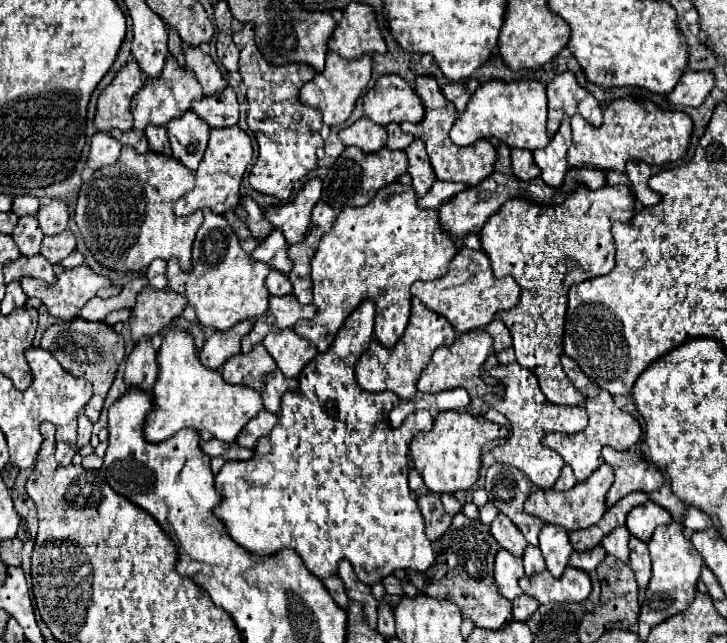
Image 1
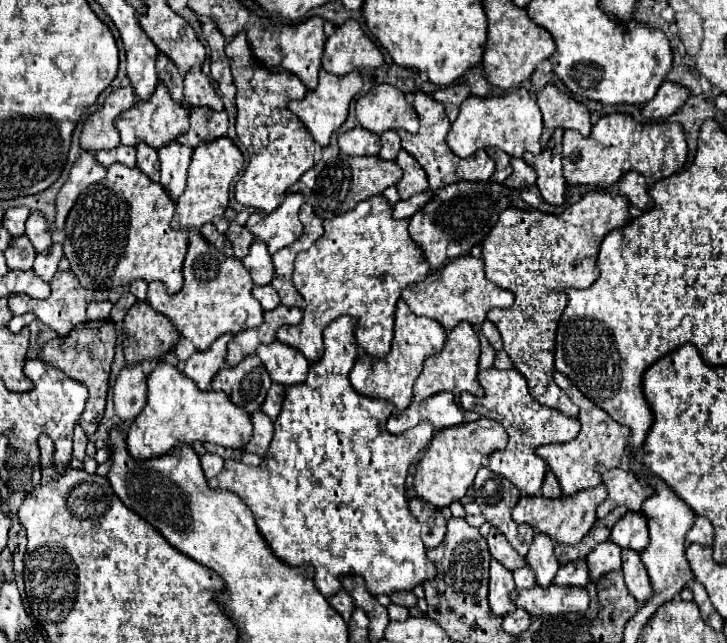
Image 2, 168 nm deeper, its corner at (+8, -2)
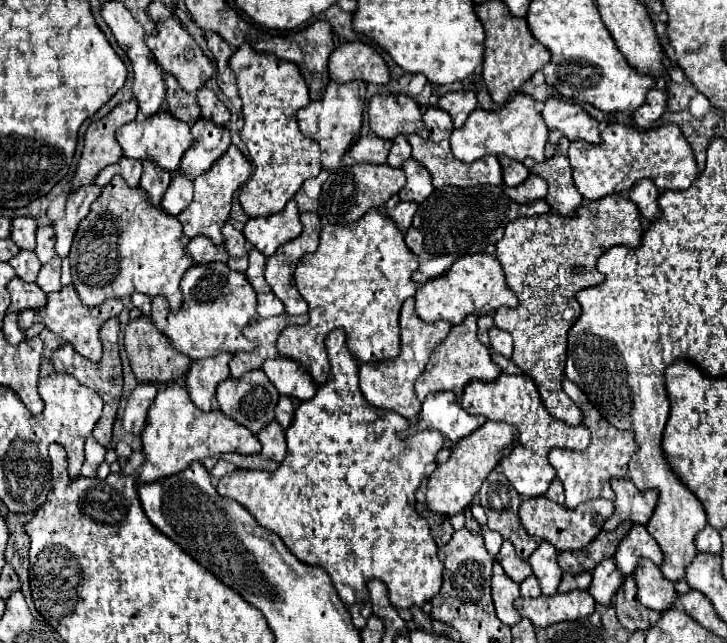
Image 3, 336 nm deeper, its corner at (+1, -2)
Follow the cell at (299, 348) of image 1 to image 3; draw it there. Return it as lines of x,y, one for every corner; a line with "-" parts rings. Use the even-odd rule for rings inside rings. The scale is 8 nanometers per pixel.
277,356
275,360
265,360
263,372
281,396
305,402
317,392
317,386
315,382
311,382
311,376
307,376
307,370
301,364
295,364
295,360
285,360
281,356

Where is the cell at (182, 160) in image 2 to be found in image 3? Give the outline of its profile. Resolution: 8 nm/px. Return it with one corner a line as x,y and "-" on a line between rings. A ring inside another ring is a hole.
175,172
173,182
161,200
163,212
179,216
191,204
191,200
193,200
193,182
187,180
185,176
179,176
179,172

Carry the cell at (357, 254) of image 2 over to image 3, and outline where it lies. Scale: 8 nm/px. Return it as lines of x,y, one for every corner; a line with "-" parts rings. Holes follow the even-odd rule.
371,210
355,224
325,226
319,236
319,248
311,256
313,258
303,258
293,274
299,294
309,304
309,324
287,326
281,332
277,340
279,356
303,364
303,368
307,368
317,386
325,384
329,376
325,336
335,328
341,328
347,334
347,348
353,358
357,358
357,362
381,362
399,356
399,310
407,298
415,296
417,284
411,280
411,274
415,272
415,266
419,262
417,256
411,254
411,250
405,246
403,234
393,228
393,222
387,216
379,214
379,210

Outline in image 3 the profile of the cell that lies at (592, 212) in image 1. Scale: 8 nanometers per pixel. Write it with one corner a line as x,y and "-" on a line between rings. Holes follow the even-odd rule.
611,194
595,202
587,202
577,210
577,216
559,216
555,212
531,216
531,218
515,218
505,228
505,236
497,242
499,244
499,262
503,266
507,286
517,294
519,306
517,308
499,308
495,312
495,326
509,332
515,342
515,350
511,360
521,368
523,374
531,376
537,384
537,390
541,394
541,400
551,416
557,420
577,426
583,422
583,416
579,408
571,402
571,398
563,392
563,372
565,372
565,350
567,350
567,332
579,318
579,314
561,314
569,300
575,298
575,294
587,286
597,286
603,282
603,274
595,268
597,258
609,250
615,244
629,244
633,248
641,246
641,222
639,222
639,210
635,204
625,198
623,194

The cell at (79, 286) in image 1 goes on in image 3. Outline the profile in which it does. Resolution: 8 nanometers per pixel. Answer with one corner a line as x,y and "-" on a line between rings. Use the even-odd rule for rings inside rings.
65,286
61,288
59,292
53,292
47,296
47,306
39,312
21,312
19,314
19,328
25,332
27,328
31,328
35,322
41,322
45,324
51,332
55,332
61,340
69,342
81,356
85,356
87,360
91,360
93,364
97,364
101,360
101,340
99,340
99,328
105,320
117,316
119,312
123,310
123,302
121,300
107,300
103,302
99,308
83,308
79,304
79,298
77,298
77,292
73,286
-
93,312
93,314
91,314

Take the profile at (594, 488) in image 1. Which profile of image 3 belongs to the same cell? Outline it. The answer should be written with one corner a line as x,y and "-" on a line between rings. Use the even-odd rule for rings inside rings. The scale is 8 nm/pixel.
537,496
537,498
523,498
519,508
519,518
527,534
533,536
535,540
545,540
553,544
559,552
565,552
565,550
573,552
587,546
601,532
605,520
611,514
613,514
613,502
609,500
589,500
587,504
581,504
575,510
567,510
565,506
559,506
547,500
545,496

